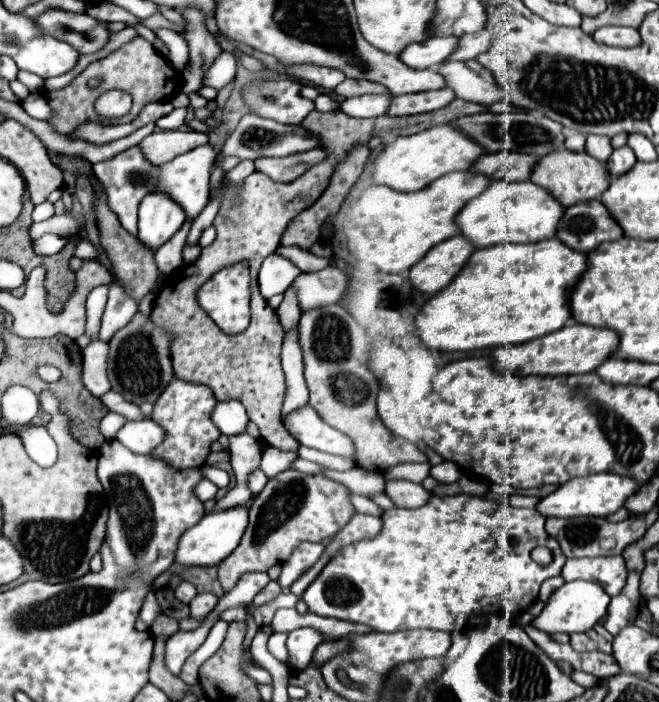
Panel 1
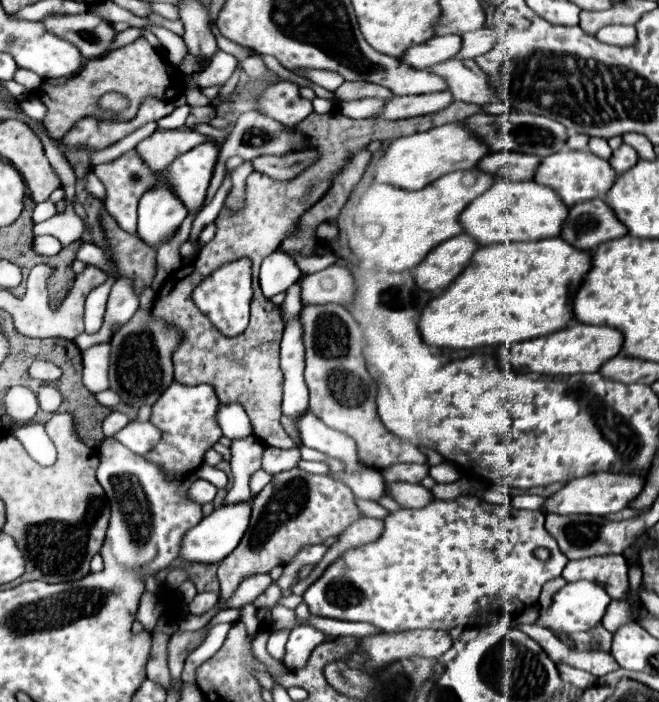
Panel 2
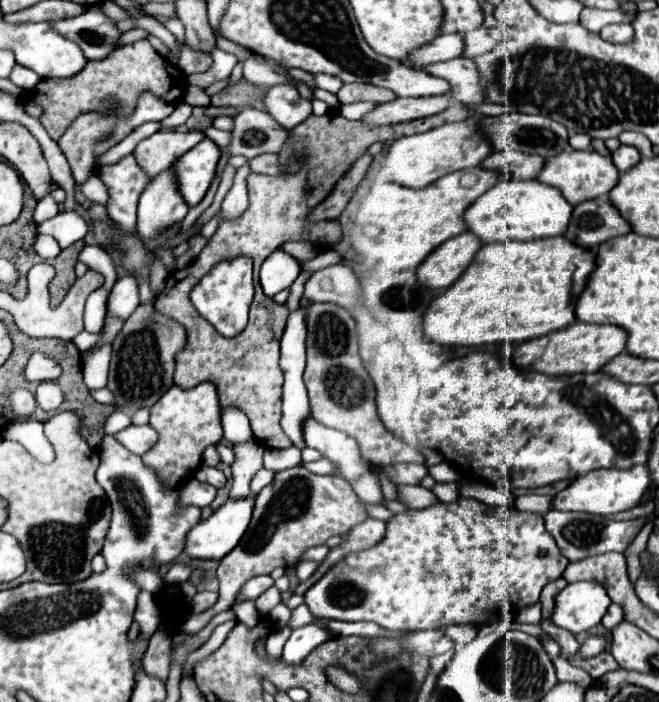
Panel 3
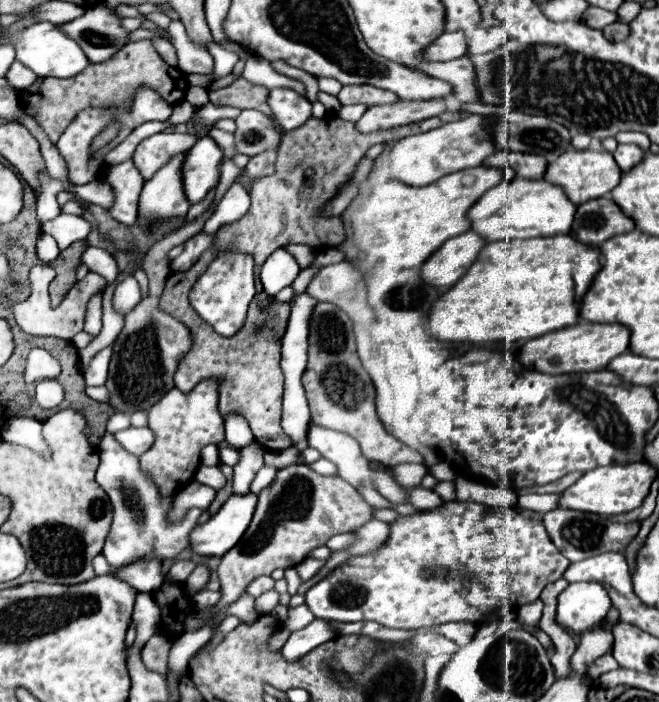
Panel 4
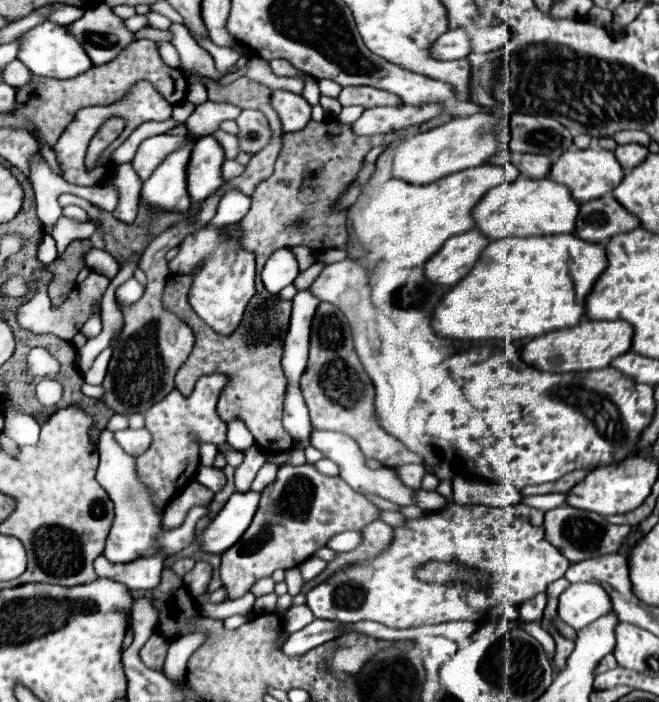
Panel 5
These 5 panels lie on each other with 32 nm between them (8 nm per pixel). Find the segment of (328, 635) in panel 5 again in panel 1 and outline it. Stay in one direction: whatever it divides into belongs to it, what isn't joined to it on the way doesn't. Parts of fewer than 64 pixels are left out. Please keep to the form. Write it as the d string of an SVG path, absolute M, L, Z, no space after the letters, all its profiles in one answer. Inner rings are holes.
M296 628L288 634L286 648L290 652L290 658L294 658L294 668L304 670L304 666L310 664L312 654L316 646L322 642L322 634L314 628Z

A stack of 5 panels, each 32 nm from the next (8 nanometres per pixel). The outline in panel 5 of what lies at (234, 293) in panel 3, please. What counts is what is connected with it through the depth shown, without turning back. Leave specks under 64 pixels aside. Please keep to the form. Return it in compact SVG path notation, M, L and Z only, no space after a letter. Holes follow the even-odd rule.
M232 226L198 230L180 244L178 256L170 262L172 274L186 274L186 272L196 274L192 288L188 292L190 306L208 326L212 326L218 334L226 334L226 336L240 326L240 320L244 318L244 310L256 292L254 256L238 246L236 236L228 240L222 238L222 232L230 232L230 230Z

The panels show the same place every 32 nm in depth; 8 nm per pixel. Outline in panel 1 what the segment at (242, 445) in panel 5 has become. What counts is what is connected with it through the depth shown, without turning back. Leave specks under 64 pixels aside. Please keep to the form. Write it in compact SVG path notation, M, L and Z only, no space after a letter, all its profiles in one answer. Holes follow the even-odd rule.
M228 400L228 402L218 402L212 410L212 422L214 426L226 434L238 434L238 432L246 432L246 424L248 424L248 416L244 406L240 404L240 400Z

